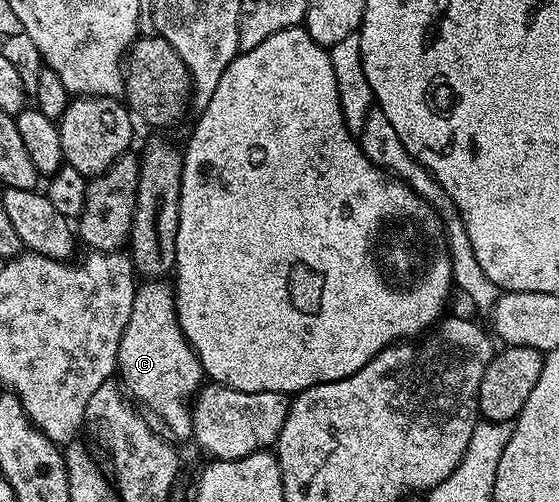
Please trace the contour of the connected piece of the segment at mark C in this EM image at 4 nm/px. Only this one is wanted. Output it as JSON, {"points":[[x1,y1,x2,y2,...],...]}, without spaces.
{"points":[[148,279,137,284,130,319,126,319,126,327,122,331,122,339,118,343,116,367,119,384,137,406,143,407,153,418,155,418,154,416,161,417,165,427,173,433,171,436,177,442,189,440,192,437,190,402,201,388,206,374,200,365,198,355,192,349,192,344,184,338,184,332,176,318,176,295,173,286,167,280]]}

